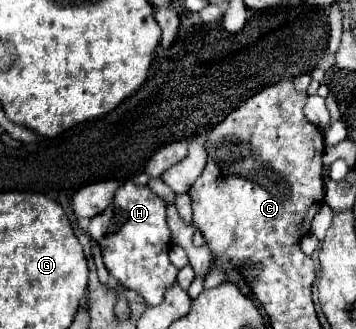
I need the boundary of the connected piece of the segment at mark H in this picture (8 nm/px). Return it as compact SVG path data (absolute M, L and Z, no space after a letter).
M126 182L118 188L114 202L98 216L90 218L88 234L100 244L110 276L122 286L136 290L148 306L160 304L168 284L176 282L176 266L168 260L170 230L166 224L166 204L146 186Z

